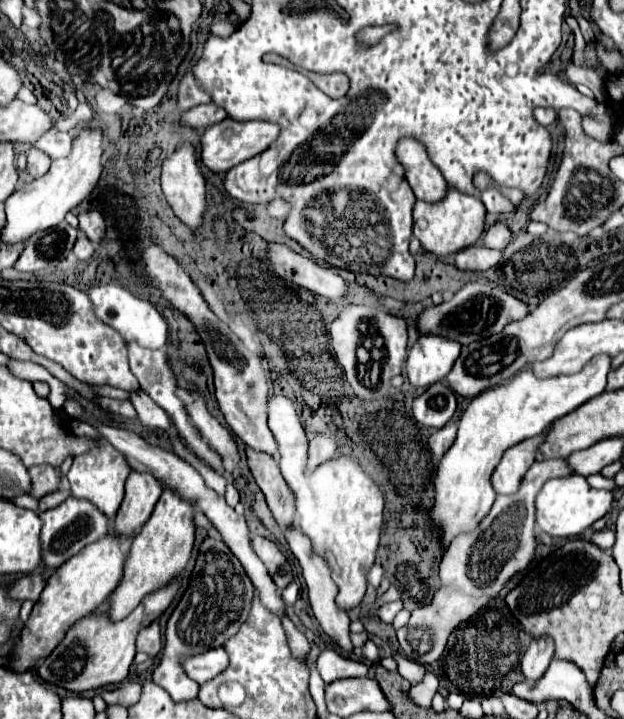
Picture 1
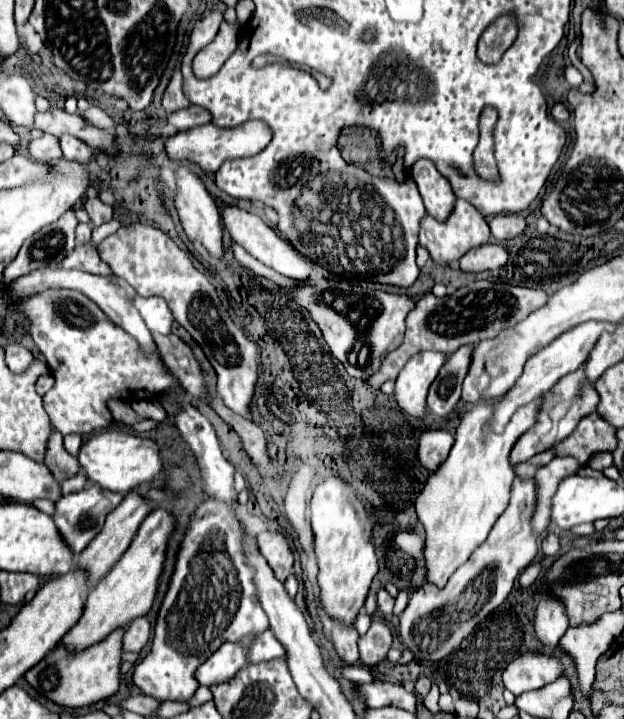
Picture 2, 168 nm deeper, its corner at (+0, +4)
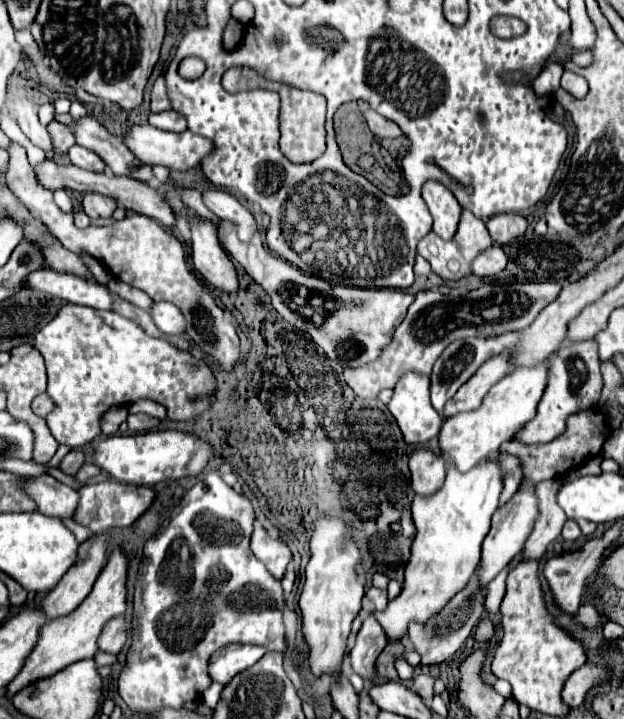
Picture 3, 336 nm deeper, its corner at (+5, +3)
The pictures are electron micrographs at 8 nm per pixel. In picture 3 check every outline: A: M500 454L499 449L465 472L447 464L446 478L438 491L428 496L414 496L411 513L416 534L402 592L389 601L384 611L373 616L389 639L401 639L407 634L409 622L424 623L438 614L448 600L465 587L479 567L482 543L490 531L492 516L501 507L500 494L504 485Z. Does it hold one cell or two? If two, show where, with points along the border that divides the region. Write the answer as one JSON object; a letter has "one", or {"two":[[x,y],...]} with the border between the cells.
{"A":"one"}

